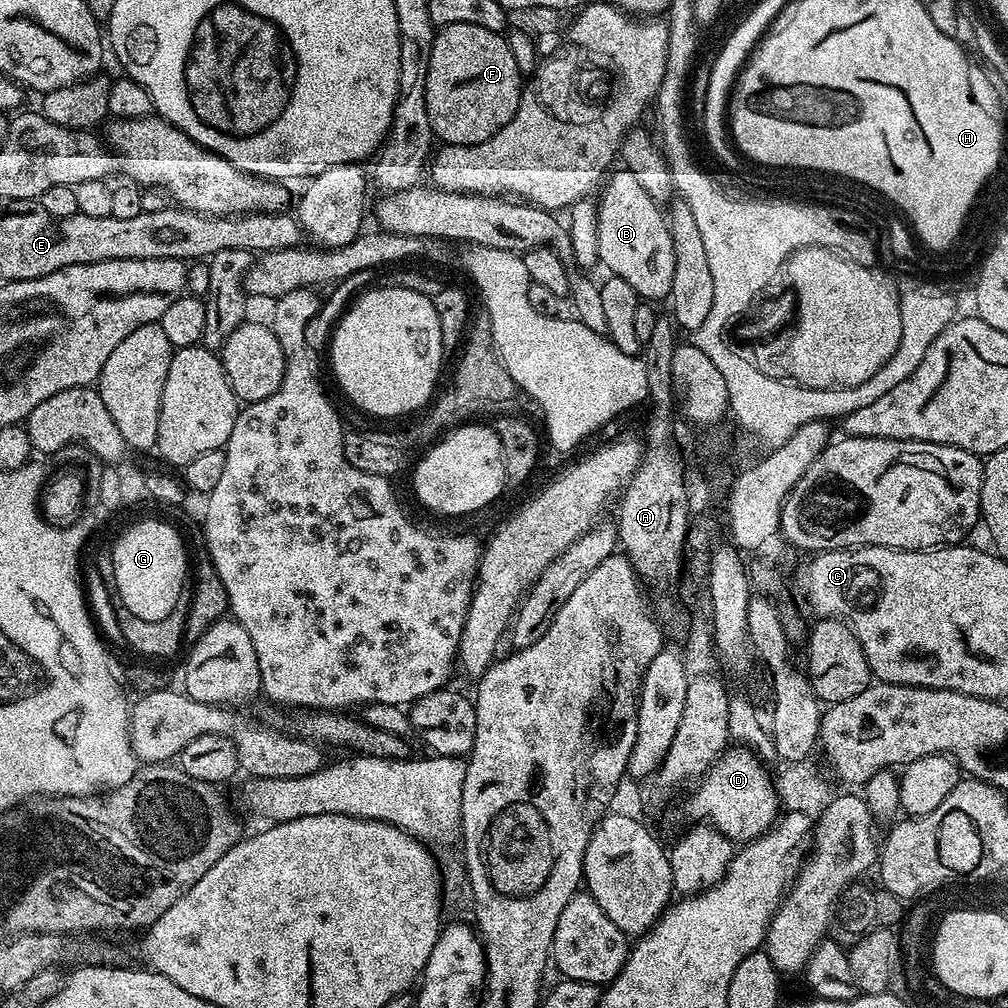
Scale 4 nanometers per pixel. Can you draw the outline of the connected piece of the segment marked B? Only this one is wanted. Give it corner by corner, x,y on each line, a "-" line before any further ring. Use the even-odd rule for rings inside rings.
627,170
614,172
603,181
604,193
598,196
596,206
600,264
608,267
611,275
626,278
626,282
634,286
637,296
645,301
664,300
671,294
674,279
674,242
665,209
646,192
634,173

